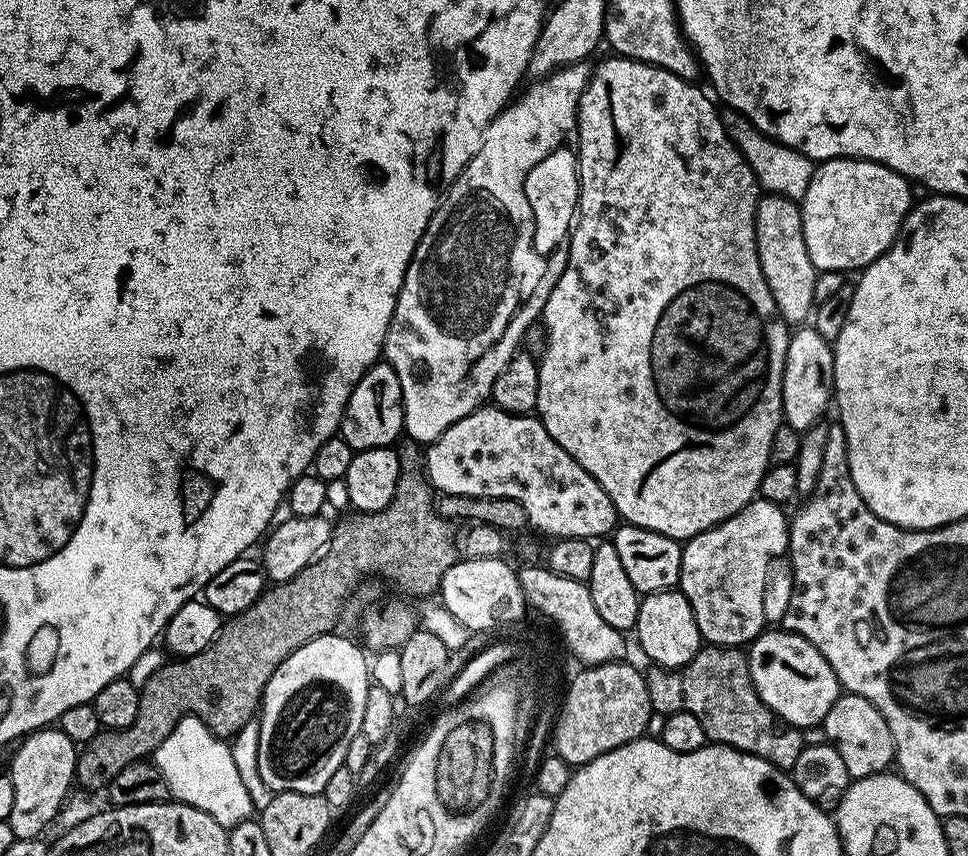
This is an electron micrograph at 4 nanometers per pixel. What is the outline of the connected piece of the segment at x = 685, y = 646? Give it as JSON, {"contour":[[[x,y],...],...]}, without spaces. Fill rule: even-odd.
{"contour":[[[679,590],[649,592],[641,599],[638,622],[634,629],[635,636],[641,650],[658,668],[686,666],[700,653],[702,647],[702,637],[698,630],[698,622],[694,618],[694,610],[684,593]]]}

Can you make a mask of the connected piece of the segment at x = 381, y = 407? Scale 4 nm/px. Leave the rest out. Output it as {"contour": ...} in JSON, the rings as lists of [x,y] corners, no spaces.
{"contour":[[[377,362],[364,371],[358,386],[354,386],[350,394],[338,432],[356,452],[371,448],[387,448],[401,439],[404,432],[402,386],[398,382],[398,374],[394,374],[389,364]]]}

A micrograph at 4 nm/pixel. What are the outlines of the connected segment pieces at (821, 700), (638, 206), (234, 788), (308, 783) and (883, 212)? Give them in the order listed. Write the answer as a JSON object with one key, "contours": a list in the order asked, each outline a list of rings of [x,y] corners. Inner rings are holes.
{"contours":[[[[765,630],[751,641],[747,649],[750,678],[756,687],[758,698],[774,710],[787,724],[806,729],[823,725],[830,706],[842,694],[840,679],[834,674],[830,662],[806,638],[797,632]],[[752,648],[752,649],[751,649]]],[[[615,54],[609,55],[609,60],[604,60],[593,67],[592,77],[588,80],[586,90],[580,99],[578,114],[576,115],[576,139],[578,141],[578,175],[580,177],[580,198],[576,210],[576,219],[573,223],[568,238],[568,261],[554,286],[550,290],[550,298],[546,298],[546,306],[542,313],[542,327],[546,333],[546,347],[543,349],[544,357],[539,357],[538,365],[538,394],[535,415],[544,423],[550,438],[570,454],[610,494],[610,502],[614,502],[616,515],[621,521],[642,526],[646,530],[654,530],[658,534],[666,534],[670,538],[681,542],[688,540],[691,536],[702,534],[710,530],[716,524],[728,520],[734,514],[738,514],[751,500],[757,499],[760,491],[760,483],[764,477],[765,470],[770,466],[768,455],[770,454],[770,442],[774,438],[774,430],[782,423],[782,374],[786,362],[786,350],[788,349],[788,337],[790,335],[789,325],[778,314],[774,306],[774,298],[770,294],[770,286],[766,286],[766,278],[762,278],[762,266],[758,262],[758,250],[756,249],[756,202],[758,199],[758,185],[756,175],[750,170],[745,162],[740,149],[737,148],[728,130],[724,126],[721,113],[716,113],[712,105],[713,97],[707,91],[703,92],[690,80],[678,78],[670,70],[662,70],[653,64],[631,60],[625,56]]],[[[183,716],[176,721],[174,730],[153,752],[152,762],[163,774],[163,778],[167,782],[169,795],[177,803],[188,804],[194,806],[195,809],[210,814],[225,830],[230,830],[234,825],[241,824],[242,821],[253,817],[255,808],[234,763],[231,745],[223,741],[221,737],[214,735],[198,717]]],[[[336,635],[319,636],[291,652],[280,663],[278,670],[274,670],[270,682],[266,682],[264,687],[264,698],[258,713],[261,730],[261,737],[258,738],[258,774],[274,794],[297,792],[321,795],[334,770],[344,767],[350,742],[360,735],[370,683],[370,660],[367,655],[364,657],[365,649],[359,643],[356,645],[354,641]]],[[[840,157],[821,161],[800,201],[803,237],[818,272],[863,270],[888,251],[914,204],[911,183],[872,160]]]]}

